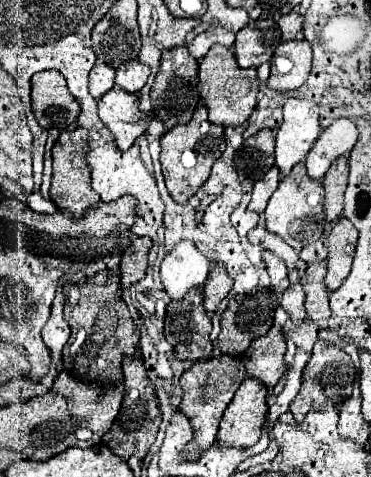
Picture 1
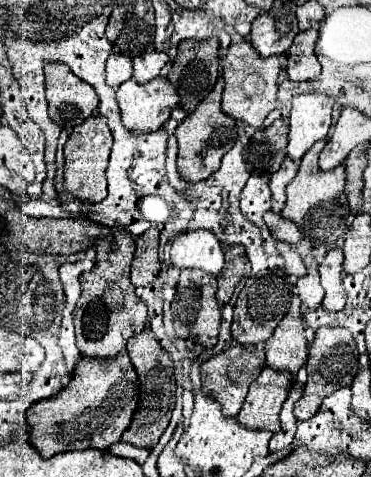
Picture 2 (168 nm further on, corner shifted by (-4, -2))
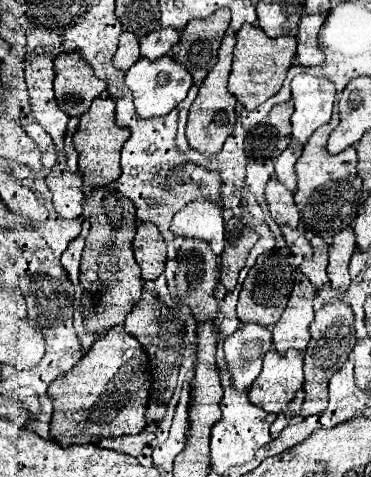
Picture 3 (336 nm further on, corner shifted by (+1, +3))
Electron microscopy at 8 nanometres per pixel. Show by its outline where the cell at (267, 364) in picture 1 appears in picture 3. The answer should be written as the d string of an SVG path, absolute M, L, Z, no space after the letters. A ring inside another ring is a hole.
M302 277L294 285L288 305L280 321L272 329L272 341L278 355L284 355L288 349L296 349L296 351L306 349L310 339L308 325L314 319L314 309L312 309L314 295L316 295L316 289L306 277Z

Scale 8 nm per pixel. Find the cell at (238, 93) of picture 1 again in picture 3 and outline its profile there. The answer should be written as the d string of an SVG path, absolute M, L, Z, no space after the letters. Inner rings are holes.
M242 25L242 29L236 33L232 71L228 77L228 91L238 99L238 103L246 111L258 109L264 101L268 101L272 95L280 91L294 53L296 53L294 37L286 35L280 39L268 39L260 27Z

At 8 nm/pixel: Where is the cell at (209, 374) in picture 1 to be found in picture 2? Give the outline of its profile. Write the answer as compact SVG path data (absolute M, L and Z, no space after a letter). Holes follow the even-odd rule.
M235 344L231 348L227 348L227 350L221 350L219 354L209 358L207 362L203 362L203 386L205 386L203 390L205 390L205 394L217 398L223 404L225 414L237 416L243 402L245 402L249 384L257 380L257 376L263 370L263 364L265 364L263 344L257 344L257 346Z

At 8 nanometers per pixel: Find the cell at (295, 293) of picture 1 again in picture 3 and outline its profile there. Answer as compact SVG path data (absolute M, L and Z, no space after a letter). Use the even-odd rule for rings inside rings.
M318 241L314 245L314 257L306 259L300 265L300 271L310 279L312 285L316 285L316 289L324 287L328 283L328 275L326 275L326 263L328 263L328 253L326 253L326 243Z

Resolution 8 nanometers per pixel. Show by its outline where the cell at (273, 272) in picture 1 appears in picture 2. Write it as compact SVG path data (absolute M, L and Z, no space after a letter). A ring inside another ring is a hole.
M277 242L277 248L279 248L279 254L285 258L285 270L291 278L291 282L295 282L299 276L305 276L307 268L303 264L303 258L295 252L295 248L289 246L287 242Z

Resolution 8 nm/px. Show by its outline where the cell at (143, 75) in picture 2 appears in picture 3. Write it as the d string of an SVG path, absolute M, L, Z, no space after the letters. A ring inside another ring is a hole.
M160 29L154 33L148 33L140 39L140 57L148 61L156 61L170 53L170 49L178 43L176 29Z

